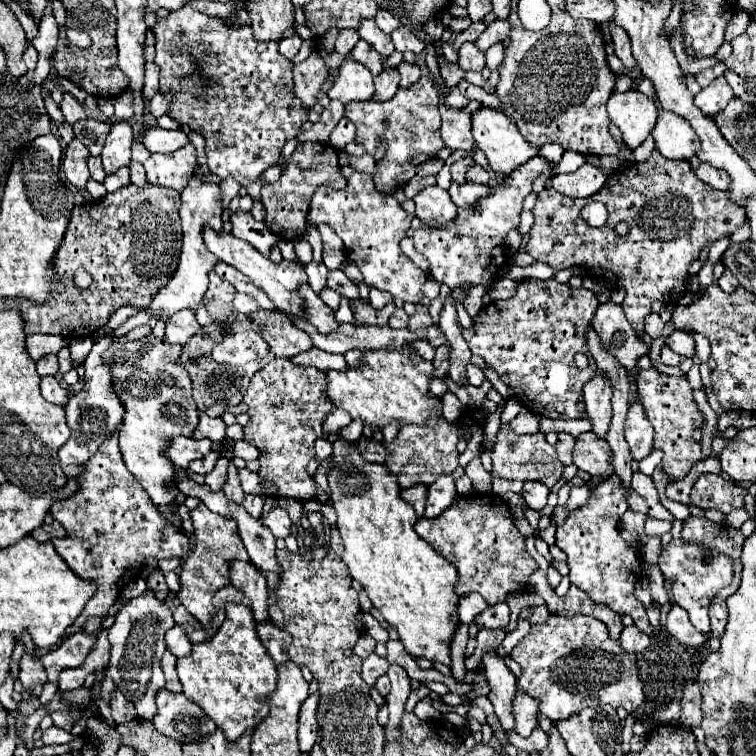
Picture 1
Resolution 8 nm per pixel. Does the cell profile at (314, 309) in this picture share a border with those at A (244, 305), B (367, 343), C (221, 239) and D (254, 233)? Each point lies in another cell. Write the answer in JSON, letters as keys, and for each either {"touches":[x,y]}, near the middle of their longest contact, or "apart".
{"A":"apart","B":{"touches":[317,329]},"C":{"touches":[301,298]},"D":"apart"}

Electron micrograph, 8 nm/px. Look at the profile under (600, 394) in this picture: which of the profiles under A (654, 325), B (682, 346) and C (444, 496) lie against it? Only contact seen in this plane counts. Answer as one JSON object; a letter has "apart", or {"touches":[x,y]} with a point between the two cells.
{"A":"apart","B":"apart","C":"apart"}

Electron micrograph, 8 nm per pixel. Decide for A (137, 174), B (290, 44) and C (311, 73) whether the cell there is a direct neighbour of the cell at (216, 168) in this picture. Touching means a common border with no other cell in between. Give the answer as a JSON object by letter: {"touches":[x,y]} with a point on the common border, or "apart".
{"A":"apart","B":{"touches":[281,53]},"C":{"touches":[293,90]}}

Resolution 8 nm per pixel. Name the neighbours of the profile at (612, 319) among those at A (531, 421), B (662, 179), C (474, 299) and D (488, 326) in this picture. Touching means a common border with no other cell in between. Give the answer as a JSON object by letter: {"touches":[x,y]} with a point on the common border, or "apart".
{"A":"apart","B":{"touches":[629,321]},"C":"apart","D":{"touches":[594,314]}}

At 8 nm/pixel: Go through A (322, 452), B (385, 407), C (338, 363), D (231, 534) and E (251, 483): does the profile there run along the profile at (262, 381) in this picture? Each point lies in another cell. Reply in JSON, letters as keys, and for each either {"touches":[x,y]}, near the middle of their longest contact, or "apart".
{"A":{"touches":[314,446]},"B":{"touches":[326,392]},"C":{"touches":[306,366]},"D":"apart","E":{"touches":[262,478]}}

